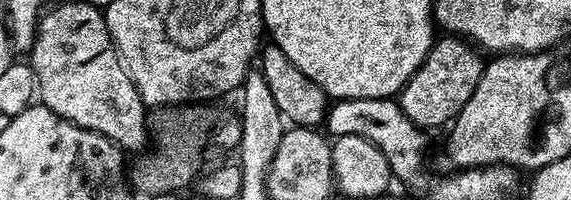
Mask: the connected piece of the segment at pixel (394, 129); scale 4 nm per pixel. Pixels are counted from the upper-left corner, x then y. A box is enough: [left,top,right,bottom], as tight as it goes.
[325,99,428,181]

